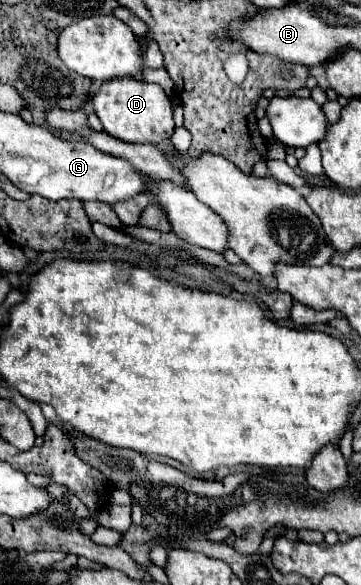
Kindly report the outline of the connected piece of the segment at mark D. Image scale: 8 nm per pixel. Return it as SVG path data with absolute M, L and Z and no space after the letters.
M113 79L101 83L99 91L93 95L93 109L103 123L103 131L115 139L127 143L151 143L159 145L171 139L175 131L171 101L159 85L151 85L139 79Z

